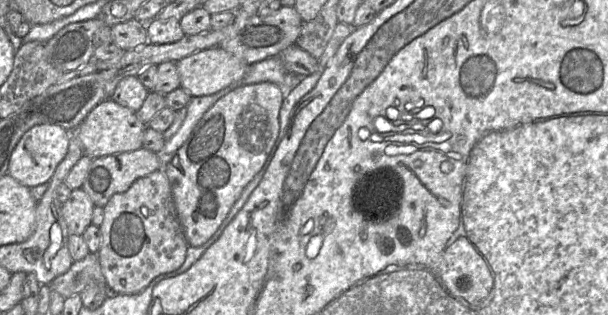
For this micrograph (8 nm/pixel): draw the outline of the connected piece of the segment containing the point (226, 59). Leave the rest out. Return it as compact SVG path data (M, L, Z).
M221 47L201 50L176 64L181 88L192 97L212 95L223 90L240 81L251 66Z

